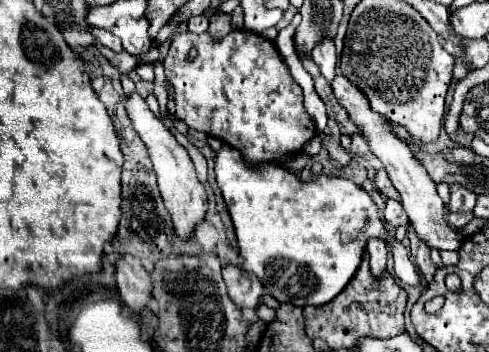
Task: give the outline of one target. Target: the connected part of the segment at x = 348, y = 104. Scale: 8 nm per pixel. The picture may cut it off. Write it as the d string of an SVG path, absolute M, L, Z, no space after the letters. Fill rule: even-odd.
M336 71L334 83L330 83L330 87L332 87L338 103L348 109L350 119L362 127L362 131L364 131L362 135L368 139L372 153L384 163L390 181L394 183L394 187L400 193L400 203L404 205L404 209L410 217L410 227L414 227L418 239L422 239L430 249L460 247L462 235L456 229L452 229L448 225L448 221L444 219L444 201L436 193L436 183L426 173L426 169L418 163L418 159L412 155L410 147L392 131L390 123L384 117L380 117L378 113L374 113L370 109L366 95L362 95L362 91L358 91L346 77L342 77L340 71Z

